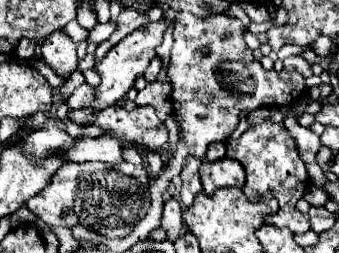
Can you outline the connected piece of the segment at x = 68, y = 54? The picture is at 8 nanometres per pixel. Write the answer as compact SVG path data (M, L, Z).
M61 29L53 31L49 37L43 39L41 51L43 51L43 61L51 69L55 69L57 75L69 77L77 69L75 43Z

